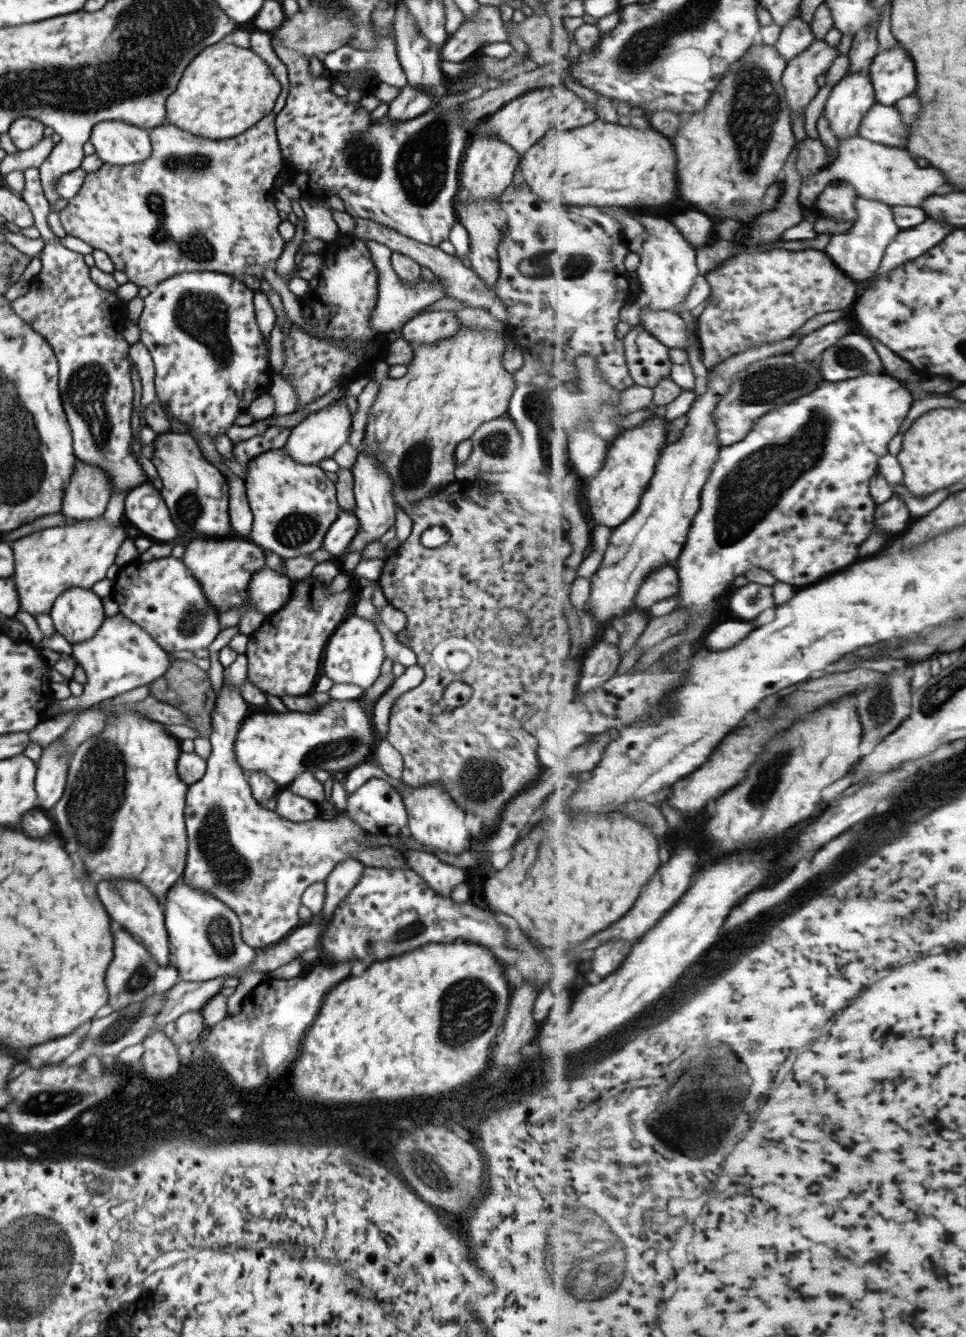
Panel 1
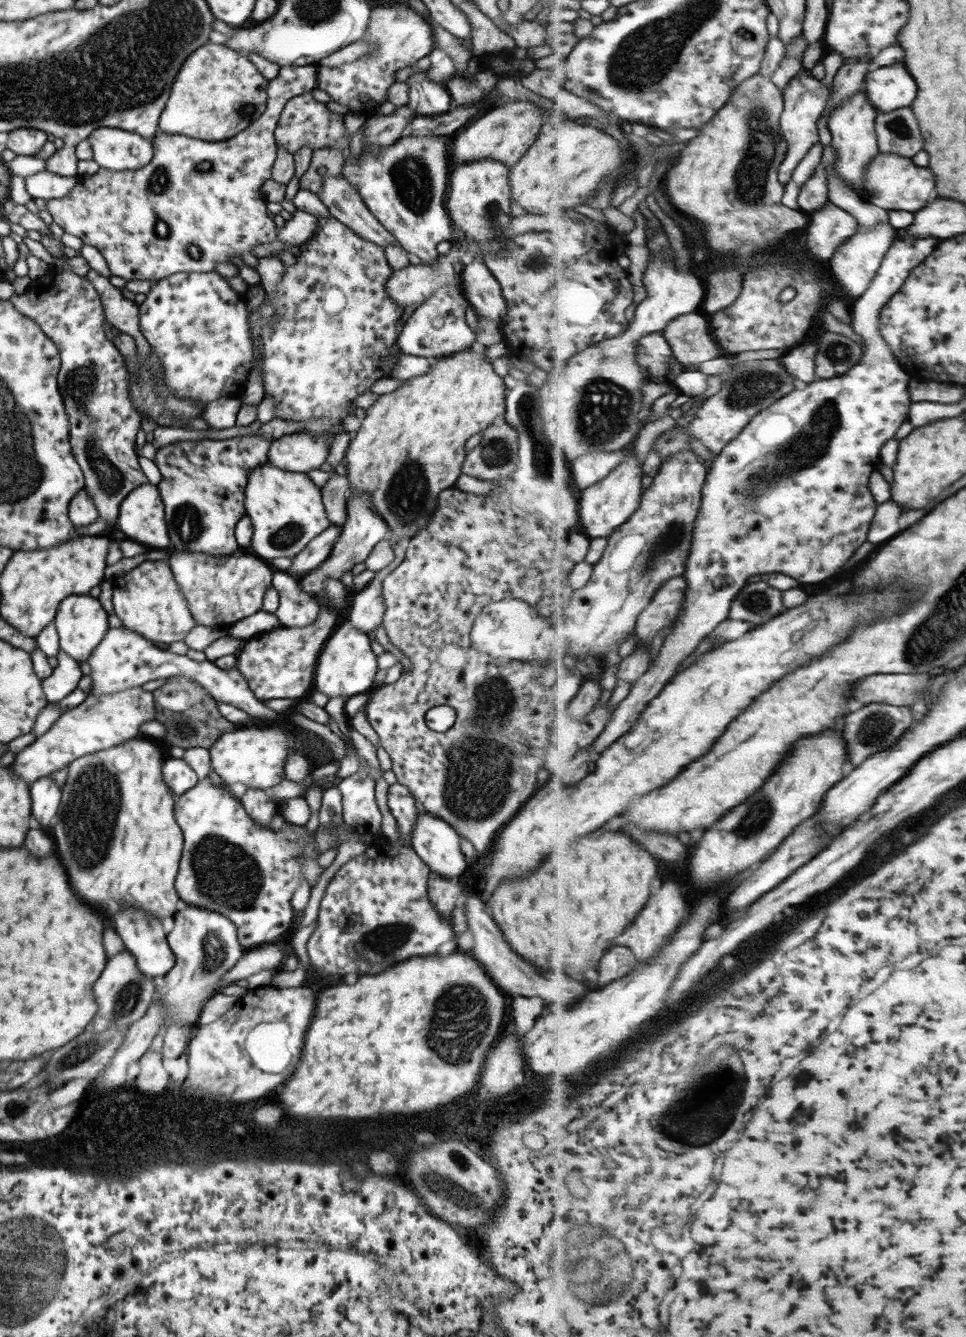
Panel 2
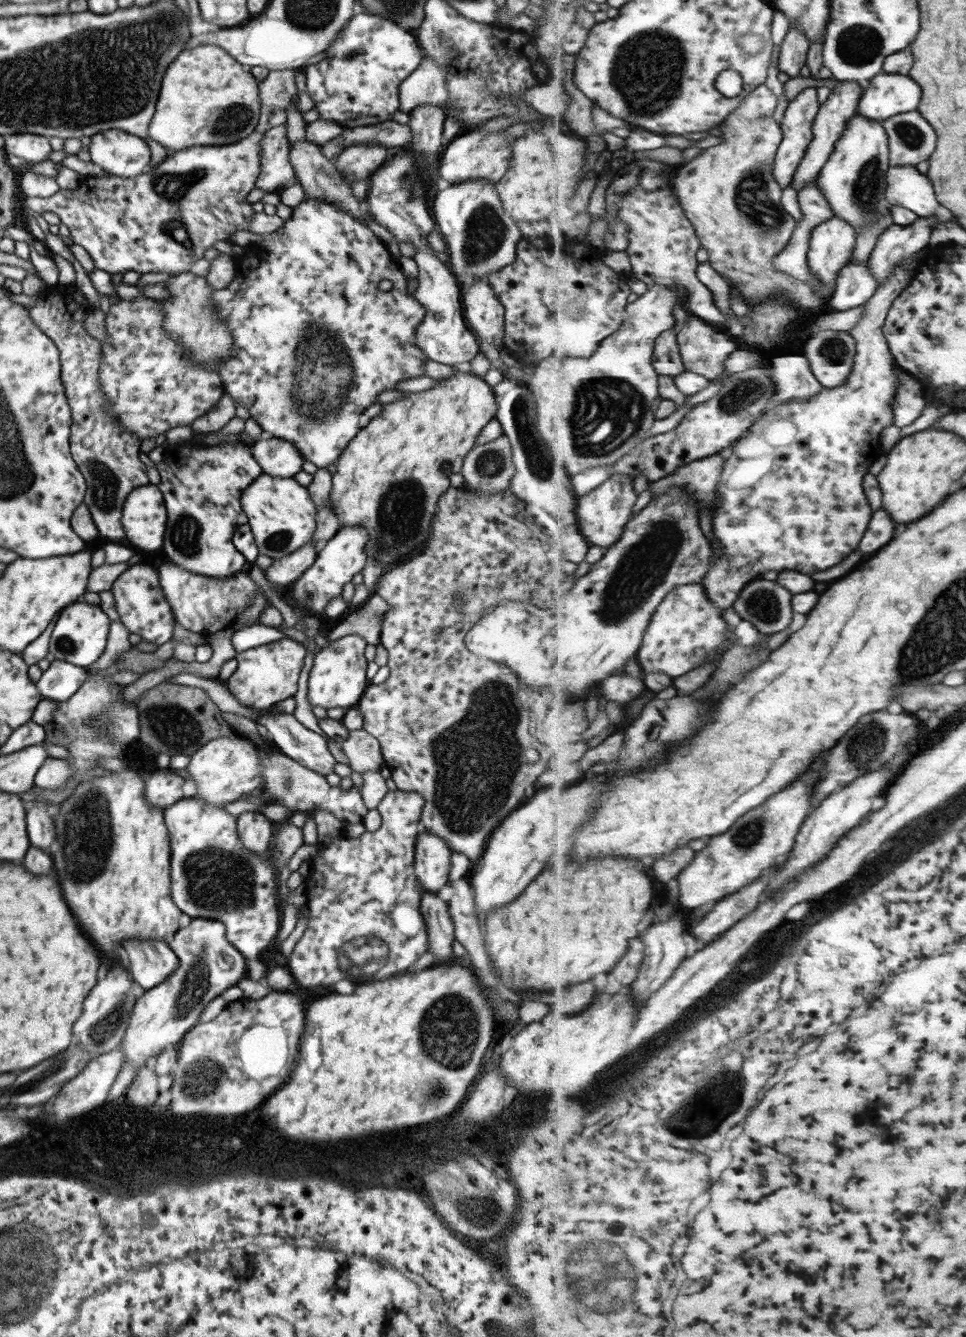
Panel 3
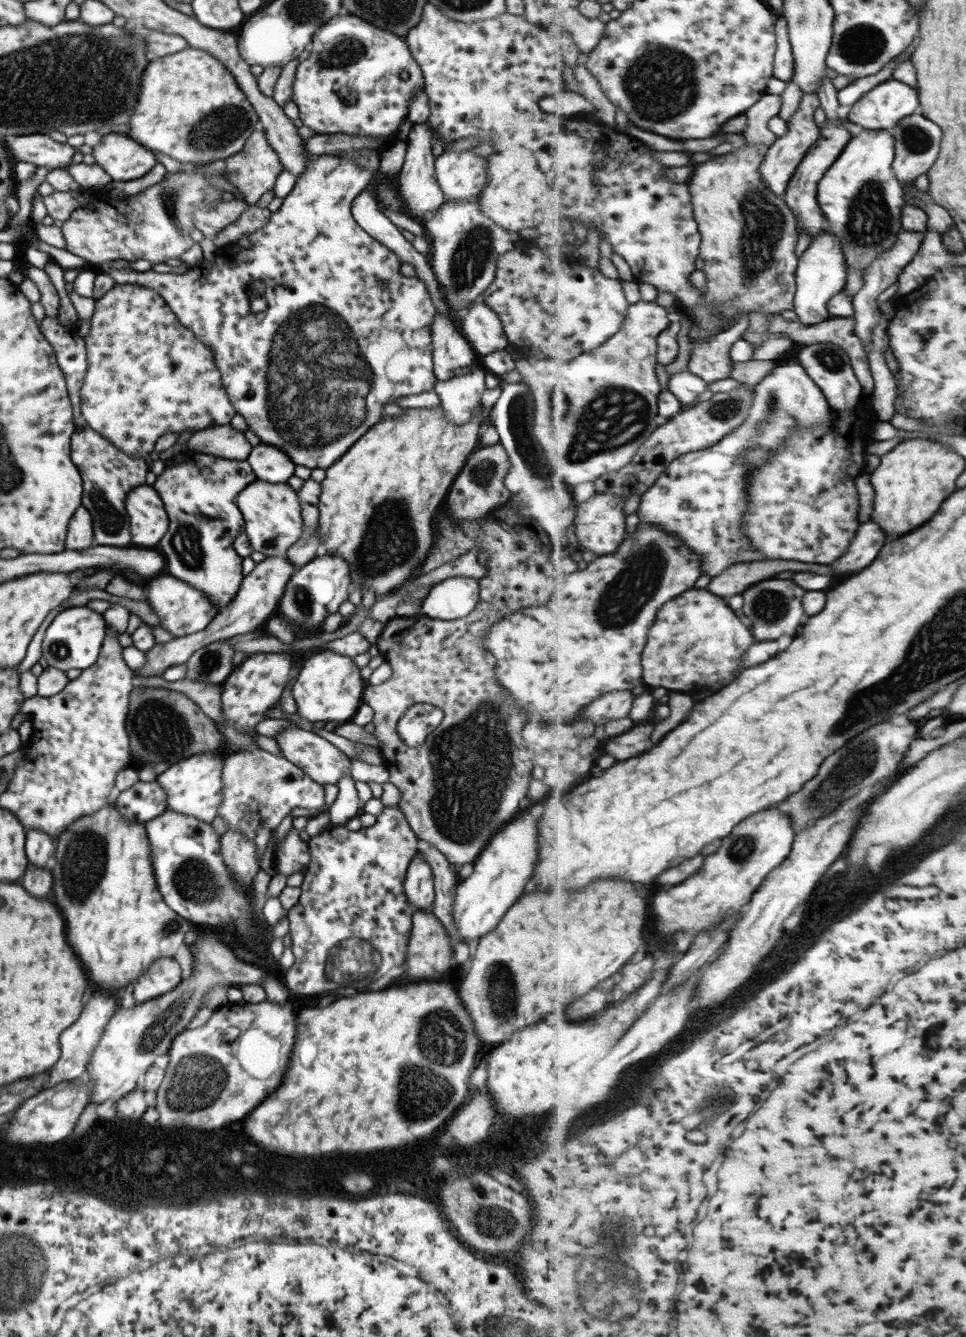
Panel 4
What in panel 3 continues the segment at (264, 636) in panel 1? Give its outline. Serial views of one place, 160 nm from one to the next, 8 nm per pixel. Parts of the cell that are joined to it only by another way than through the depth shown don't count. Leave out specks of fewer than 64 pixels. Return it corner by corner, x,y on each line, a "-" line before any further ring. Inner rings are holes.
289,637
238,652
234,656
236,669
226,678
225,688
243,706
269,708
276,702
293,696
297,688
297,676
303,666
303,658
305,646

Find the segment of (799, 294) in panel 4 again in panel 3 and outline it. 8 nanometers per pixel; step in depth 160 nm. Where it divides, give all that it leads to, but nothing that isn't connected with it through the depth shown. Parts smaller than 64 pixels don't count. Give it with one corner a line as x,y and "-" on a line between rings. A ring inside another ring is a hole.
837,215
812,230
808,261
811,272
826,284
824,290
816,291
821,300
835,292
839,271
852,260
857,239
856,228

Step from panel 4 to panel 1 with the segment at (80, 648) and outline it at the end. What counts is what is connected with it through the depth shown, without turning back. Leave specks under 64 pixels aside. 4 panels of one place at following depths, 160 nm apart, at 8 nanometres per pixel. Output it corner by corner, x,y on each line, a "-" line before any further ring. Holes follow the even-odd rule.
79,587
65,589
47,613
54,630
71,645
87,641
104,621
100,597
90,589

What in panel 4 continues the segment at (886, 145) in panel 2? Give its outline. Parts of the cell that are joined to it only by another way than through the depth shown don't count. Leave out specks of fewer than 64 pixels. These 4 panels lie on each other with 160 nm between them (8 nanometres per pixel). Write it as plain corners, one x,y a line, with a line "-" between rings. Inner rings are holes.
918,111
889,132
896,138
896,160
892,166
896,177
902,183
913,183
917,176
927,174
939,158
943,130

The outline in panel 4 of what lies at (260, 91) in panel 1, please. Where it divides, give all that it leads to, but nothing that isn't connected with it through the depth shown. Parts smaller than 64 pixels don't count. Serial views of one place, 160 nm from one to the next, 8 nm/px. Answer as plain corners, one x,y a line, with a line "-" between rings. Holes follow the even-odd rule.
189,46
149,62
135,110
129,116
130,131
123,135
189,168
225,160
258,128
253,107
225,66
208,52

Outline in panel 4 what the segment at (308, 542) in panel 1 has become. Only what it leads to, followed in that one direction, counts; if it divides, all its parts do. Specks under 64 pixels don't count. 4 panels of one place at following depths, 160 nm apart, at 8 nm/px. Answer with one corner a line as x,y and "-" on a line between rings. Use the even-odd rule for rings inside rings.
255,480
237,493
234,500
244,520
242,531
255,552
265,557
285,556
286,550
299,538
303,528
297,493
287,483

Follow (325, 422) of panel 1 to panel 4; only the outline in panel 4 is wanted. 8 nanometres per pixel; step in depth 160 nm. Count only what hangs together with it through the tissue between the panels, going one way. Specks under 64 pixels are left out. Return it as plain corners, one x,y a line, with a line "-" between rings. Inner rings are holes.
259,442
252,446
245,460
257,480
270,483
285,483
293,476
295,465
277,447

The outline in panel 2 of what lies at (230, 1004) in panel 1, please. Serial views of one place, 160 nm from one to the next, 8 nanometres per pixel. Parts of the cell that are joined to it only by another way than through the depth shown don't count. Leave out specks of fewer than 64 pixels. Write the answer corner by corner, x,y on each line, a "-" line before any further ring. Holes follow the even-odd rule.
184,903
181,910
172,916
173,928
166,934
166,942
174,956
173,966
164,974
165,984
156,990
155,999
157,999
166,1008
166,1021
164,1030
169,1025
185,1025
188,1030
195,1026
200,1008
203,1003
215,992
219,992
223,986
220,986
221,975
225,974
246,951
237,942
237,931
233,922
225,918
222,914
205,910
198,906

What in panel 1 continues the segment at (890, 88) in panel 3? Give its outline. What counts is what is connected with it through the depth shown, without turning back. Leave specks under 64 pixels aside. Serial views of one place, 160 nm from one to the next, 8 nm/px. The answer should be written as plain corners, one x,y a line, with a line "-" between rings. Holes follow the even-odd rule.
899,44
880,51
869,67
879,103
889,106
918,89
917,68
911,54

